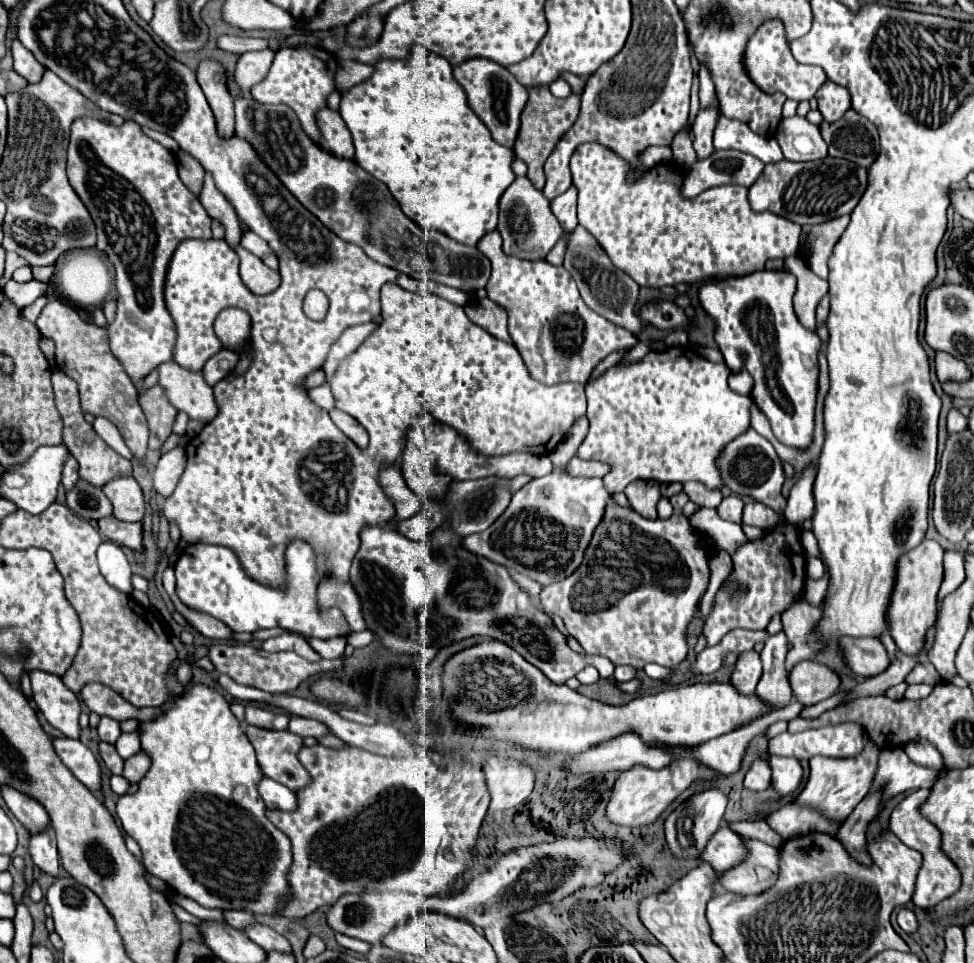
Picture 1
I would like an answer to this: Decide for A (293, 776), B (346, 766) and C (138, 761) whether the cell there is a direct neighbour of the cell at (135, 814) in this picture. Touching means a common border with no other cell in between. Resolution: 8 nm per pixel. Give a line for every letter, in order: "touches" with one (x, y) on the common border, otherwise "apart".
A: touches (254, 751)
B: touches (292, 856)
C: touches (149, 766)

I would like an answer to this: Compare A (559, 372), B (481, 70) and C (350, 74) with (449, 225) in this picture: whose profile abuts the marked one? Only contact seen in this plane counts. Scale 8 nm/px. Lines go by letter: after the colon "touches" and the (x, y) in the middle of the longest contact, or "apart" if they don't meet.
A: touches (484, 235)
B: touches (476, 113)
C: touches (362, 81)

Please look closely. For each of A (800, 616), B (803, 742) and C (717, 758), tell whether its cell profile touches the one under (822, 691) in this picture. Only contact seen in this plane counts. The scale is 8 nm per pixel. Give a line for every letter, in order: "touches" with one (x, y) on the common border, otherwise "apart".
A: touches (798, 662)
B: apart
C: touches (799, 703)

